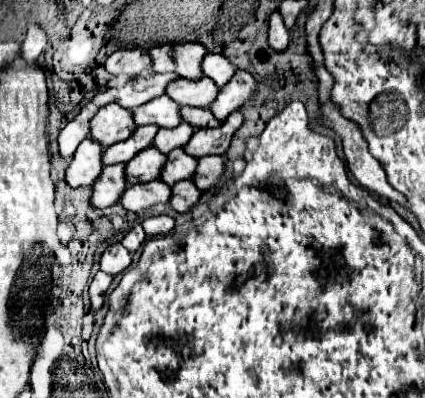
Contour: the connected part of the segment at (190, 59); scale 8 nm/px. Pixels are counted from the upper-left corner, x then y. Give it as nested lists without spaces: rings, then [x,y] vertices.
[[[181,43],[181,45],[167,45],[165,49],[151,49],[151,59],[153,59],[153,67],[155,71],[161,71],[161,67],[157,67],[157,57],[155,57],[155,51],[167,51],[169,59],[173,61],[173,71],[179,75],[179,77],[185,77],[185,79],[201,79],[203,73],[201,73],[201,59],[205,57],[205,47],[199,45],[199,43]]]

